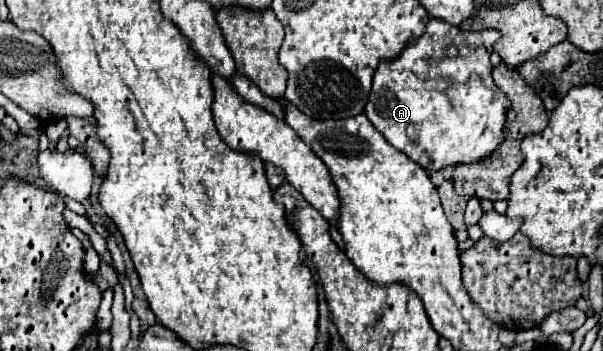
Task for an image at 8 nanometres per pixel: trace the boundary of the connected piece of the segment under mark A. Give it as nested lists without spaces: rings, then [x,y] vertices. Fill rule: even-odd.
[[[429,19],[427,31],[417,41],[403,49],[395,61],[383,61],[377,67],[373,89],[363,113],[395,149],[403,151],[411,161],[427,171],[439,171],[443,167],[455,167],[459,163],[469,165],[491,157],[493,151],[505,141],[507,111],[511,109],[505,93],[495,85],[491,77],[493,67],[489,63],[489,57],[499,35],[501,33],[497,29],[471,33],[461,31],[447,21]]]

